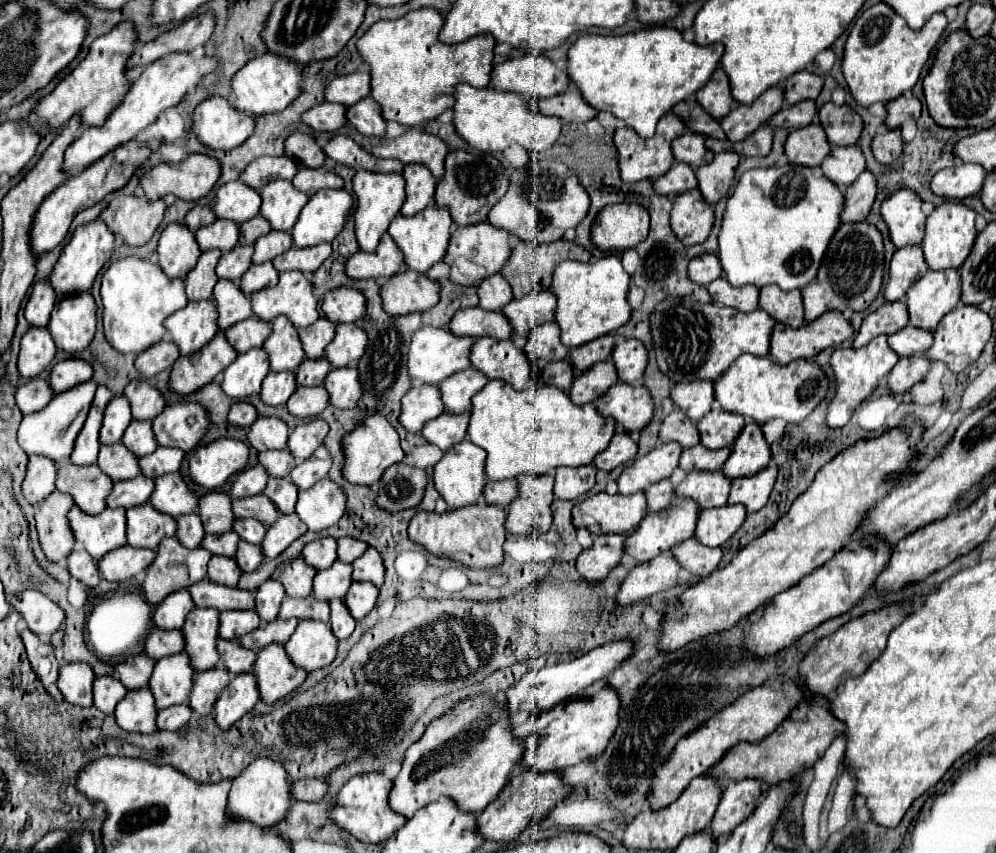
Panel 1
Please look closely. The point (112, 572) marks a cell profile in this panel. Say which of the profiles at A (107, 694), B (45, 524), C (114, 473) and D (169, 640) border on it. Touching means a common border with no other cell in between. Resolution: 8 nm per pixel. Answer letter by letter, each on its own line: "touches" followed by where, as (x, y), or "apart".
A: apart
B: apart
C: apart
D: apart

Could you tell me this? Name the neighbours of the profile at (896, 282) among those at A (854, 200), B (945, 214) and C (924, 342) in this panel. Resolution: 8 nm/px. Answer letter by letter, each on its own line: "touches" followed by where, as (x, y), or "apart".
A: apart
B: touches (924, 258)
C: apart

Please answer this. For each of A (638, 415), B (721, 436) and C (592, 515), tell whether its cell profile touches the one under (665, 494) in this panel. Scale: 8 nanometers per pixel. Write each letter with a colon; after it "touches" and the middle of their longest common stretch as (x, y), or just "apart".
A: apart
B: apart
C: touches (645, 502)

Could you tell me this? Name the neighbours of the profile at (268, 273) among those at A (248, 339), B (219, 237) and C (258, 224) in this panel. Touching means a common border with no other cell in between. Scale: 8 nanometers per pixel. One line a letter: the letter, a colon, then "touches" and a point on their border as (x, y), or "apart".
A: apart
B: apart
C: apart

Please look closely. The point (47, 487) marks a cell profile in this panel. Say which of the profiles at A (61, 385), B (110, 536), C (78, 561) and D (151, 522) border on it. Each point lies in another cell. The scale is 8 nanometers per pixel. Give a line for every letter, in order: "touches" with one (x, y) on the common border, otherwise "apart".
A: apart
B: apart
C: apart
D: apart

